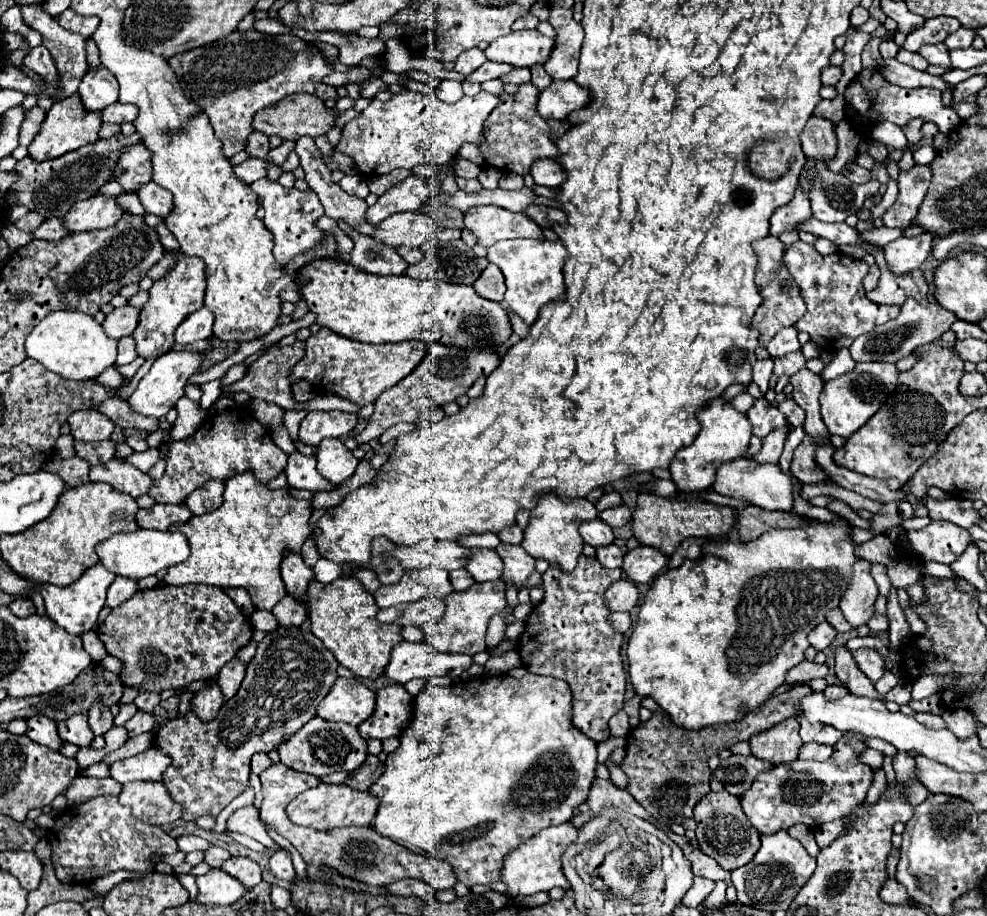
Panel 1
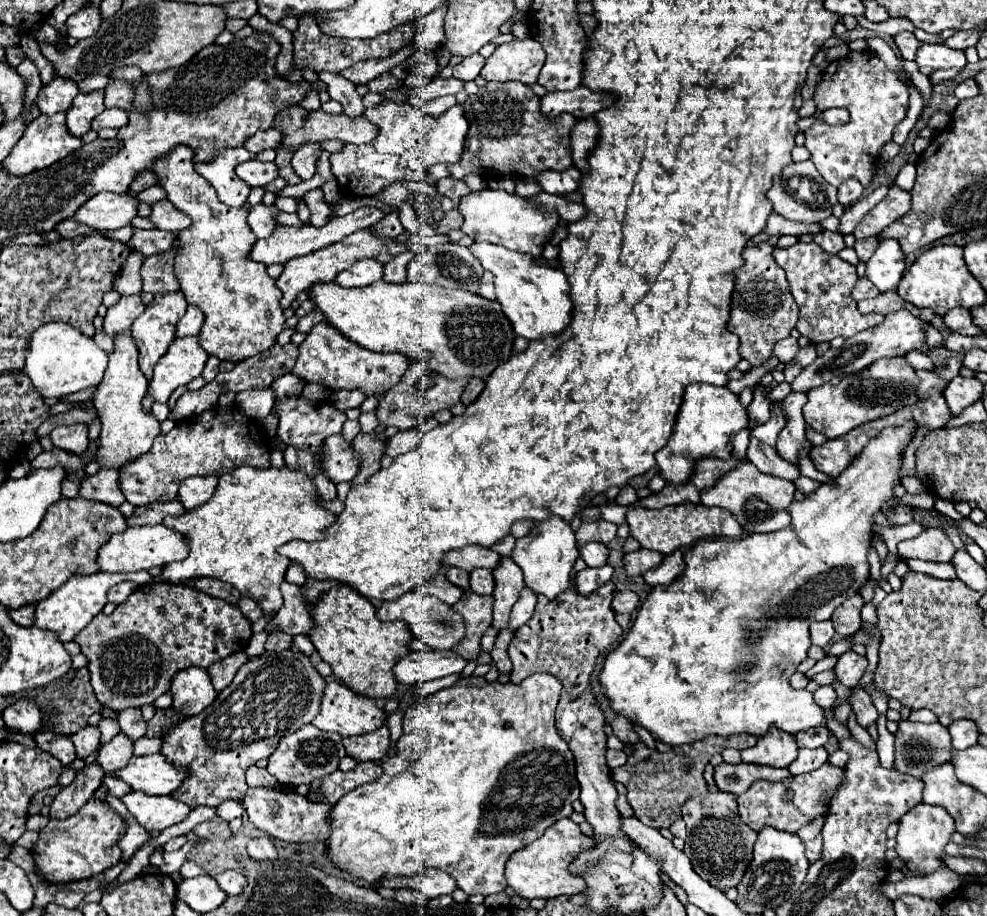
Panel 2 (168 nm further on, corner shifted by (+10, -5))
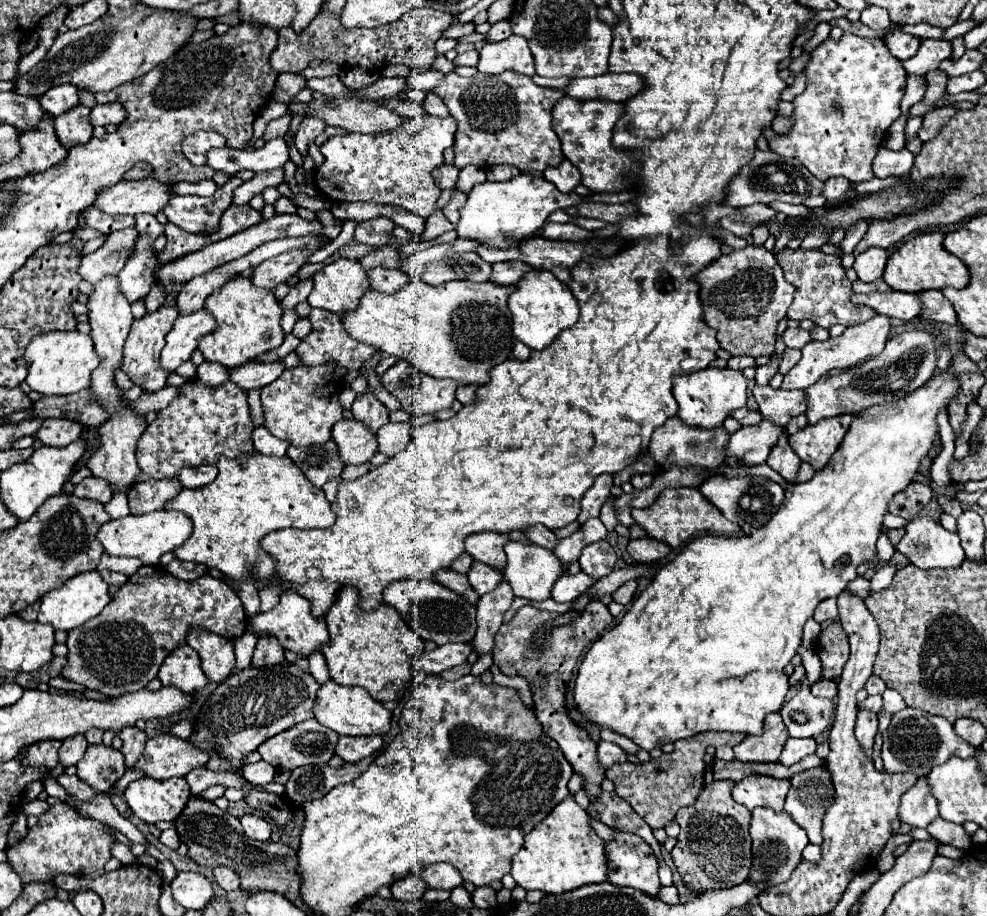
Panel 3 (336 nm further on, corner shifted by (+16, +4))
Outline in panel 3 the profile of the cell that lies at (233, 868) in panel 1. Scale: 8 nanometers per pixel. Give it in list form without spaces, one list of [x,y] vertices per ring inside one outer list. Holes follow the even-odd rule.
[[[216,866],[214,868],[214,878],[216,878],[218,886],[222,886],[226,892],[232,892],[232,890],[240,888],[240,876],[232,868]]]

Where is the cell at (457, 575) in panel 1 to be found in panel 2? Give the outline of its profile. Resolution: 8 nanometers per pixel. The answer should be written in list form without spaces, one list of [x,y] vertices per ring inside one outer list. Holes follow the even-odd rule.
[[[450,567],[448,571],[446,571],[446,577],[454,583],[454,585],[458,585],[460,589],[464,589],[464,591],[468,591],[468,571],[464,571],[464,569],[458,569],[458,567]]]

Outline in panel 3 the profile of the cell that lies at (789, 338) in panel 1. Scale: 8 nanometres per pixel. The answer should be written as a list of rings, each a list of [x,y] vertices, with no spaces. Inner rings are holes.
[[[794,328],[794,330],[786,330],[784,334],[782,334],[782,340],[784,340],[784,344],[788,346],[788,348],[804,348],[808,342],[810,342],[810,332],[806,332],[806,330],[802,330],[802,328]]]

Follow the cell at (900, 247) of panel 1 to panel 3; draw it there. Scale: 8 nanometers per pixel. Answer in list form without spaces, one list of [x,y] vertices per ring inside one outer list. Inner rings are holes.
[[[868,248],[862,254],[856,256],[854,270],[862,282],[874,282],[882,278],[882,272],[886,268],[888,252],[882,248]]]

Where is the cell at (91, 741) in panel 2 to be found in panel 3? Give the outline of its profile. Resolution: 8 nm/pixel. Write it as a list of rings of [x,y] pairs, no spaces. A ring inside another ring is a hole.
[[[84,734],[70,736],[60,746],[60,764],[62,766],[74,766],[84,756],[86,748],[88,748],[88,742],[86,742]]]

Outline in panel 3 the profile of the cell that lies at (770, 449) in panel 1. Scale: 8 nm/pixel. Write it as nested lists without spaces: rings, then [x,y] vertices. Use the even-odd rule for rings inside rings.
[[[756,386],[752,394],[760,406],[762,418],[782,428],[794,416],[806,410],[806,400],[802,390],[776,390],[772,386]]]

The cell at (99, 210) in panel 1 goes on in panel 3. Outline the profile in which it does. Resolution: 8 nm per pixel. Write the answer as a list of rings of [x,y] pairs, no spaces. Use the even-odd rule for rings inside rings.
[[[154,176],[128,182],[120,180],[112,188],[104,188],[96,194],[94,206],[106,214],[156,214],[170,200],[170,186],[156,182]]]

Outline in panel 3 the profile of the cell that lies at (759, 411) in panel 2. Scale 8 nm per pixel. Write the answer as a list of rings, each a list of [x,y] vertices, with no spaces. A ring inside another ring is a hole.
[[[772,356],[770,364],[758,366],[756,368],[756,386],[766,386],[772,380],[772,376],[778,372],[778,364],[780,364],[780,358]]]

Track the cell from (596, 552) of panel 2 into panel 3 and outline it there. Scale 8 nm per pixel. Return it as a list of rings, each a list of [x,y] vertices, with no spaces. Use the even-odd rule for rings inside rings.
[[[600,540],[596,544],[588,544],[578,562],[580,562],[582,572],[586,572],[594,578],[604,578],[606,574],[610,574],[614,570],[616,552],[606,540]]]

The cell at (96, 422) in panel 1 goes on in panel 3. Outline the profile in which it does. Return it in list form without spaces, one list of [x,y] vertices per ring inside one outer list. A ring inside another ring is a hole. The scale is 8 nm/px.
[[[48,418],[48,420],[44,420],[36,438],[40,438],[42,444],[46,444],[46,446],[66,448],[68,444],[76,442],[80,438],[80,434],[82,434],[82,426],[78,422],[72,422],[66,418]]]

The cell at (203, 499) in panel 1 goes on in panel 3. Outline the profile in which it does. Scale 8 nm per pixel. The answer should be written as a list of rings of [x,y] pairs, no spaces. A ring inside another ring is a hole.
[[[204,464],[196,468],[182,468],[178,474],[178,482],[182,484],[182,488],[194,490],[194,488],[210,484],[216,476],[218,476],[218,468],[212,464]]]

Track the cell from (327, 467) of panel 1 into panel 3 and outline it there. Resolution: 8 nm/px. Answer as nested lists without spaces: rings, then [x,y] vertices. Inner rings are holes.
[[[340,420],[332,426],[332,440],[344,464],[364,464],[378,450],[376,436],[356,420]]]

